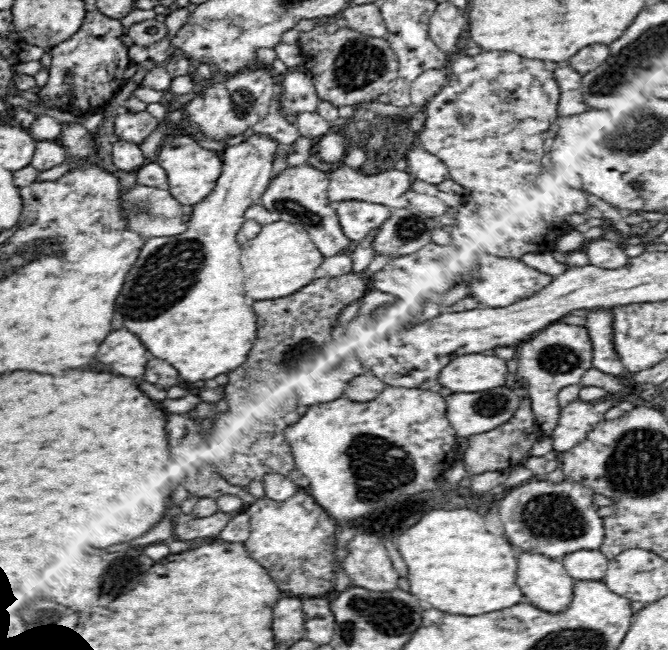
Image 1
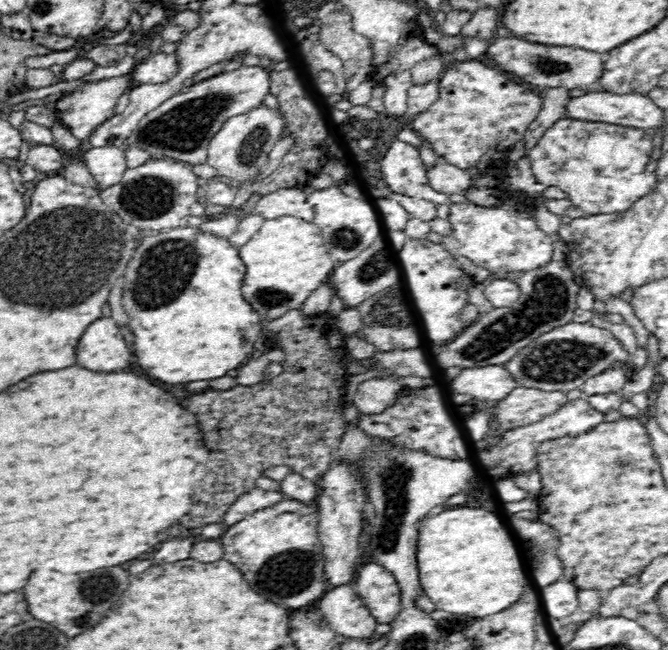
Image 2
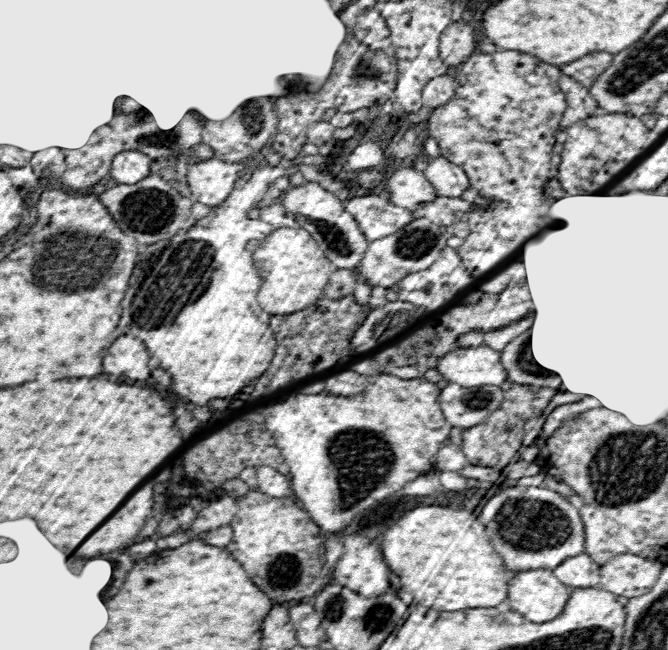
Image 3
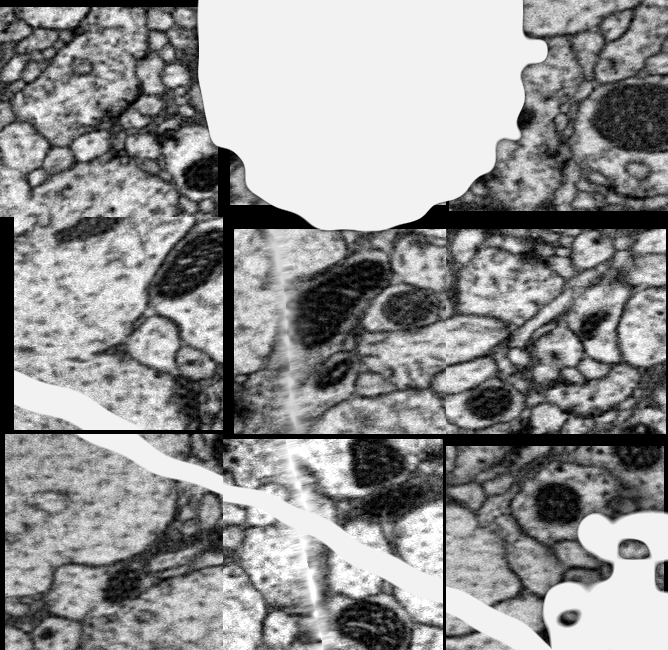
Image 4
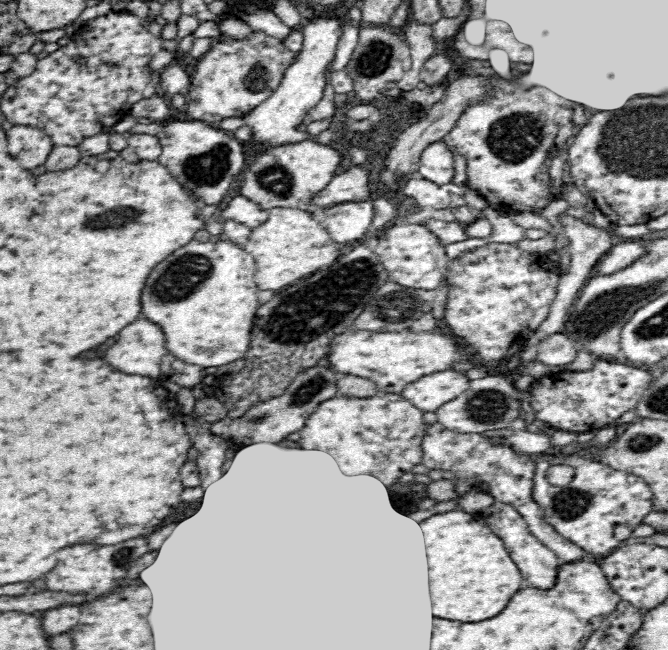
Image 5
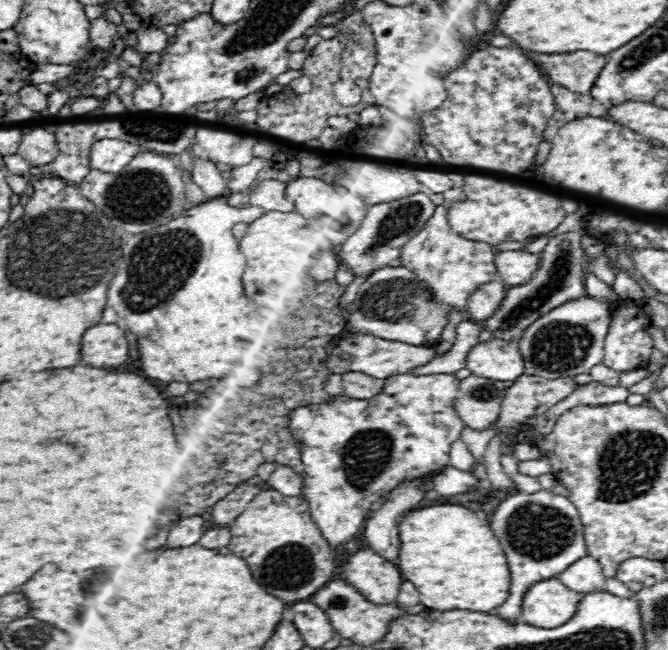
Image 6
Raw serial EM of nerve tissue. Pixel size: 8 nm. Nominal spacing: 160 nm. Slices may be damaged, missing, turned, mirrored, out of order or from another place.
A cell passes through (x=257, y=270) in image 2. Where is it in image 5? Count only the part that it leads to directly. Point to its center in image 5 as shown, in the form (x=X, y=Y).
(x=291, y=245)

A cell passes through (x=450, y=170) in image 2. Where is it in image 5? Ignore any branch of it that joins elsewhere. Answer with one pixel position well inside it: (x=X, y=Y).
(x=438, y=164)

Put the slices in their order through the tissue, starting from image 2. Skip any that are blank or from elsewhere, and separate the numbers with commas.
2, 6, 3, 1, 4, 5

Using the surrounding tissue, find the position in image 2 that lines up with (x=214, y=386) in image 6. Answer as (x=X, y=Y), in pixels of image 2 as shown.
(x=220, y=384)

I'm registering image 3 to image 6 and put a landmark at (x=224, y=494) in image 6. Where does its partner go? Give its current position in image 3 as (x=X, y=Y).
(x=214, y=495)

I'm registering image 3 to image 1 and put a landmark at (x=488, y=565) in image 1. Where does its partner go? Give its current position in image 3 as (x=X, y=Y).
(x=477, y=561)

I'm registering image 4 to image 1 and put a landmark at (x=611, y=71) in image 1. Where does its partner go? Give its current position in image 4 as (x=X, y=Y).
(x=623, y=45)

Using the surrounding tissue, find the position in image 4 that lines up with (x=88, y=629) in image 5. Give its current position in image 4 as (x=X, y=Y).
(x=91, y=642)

